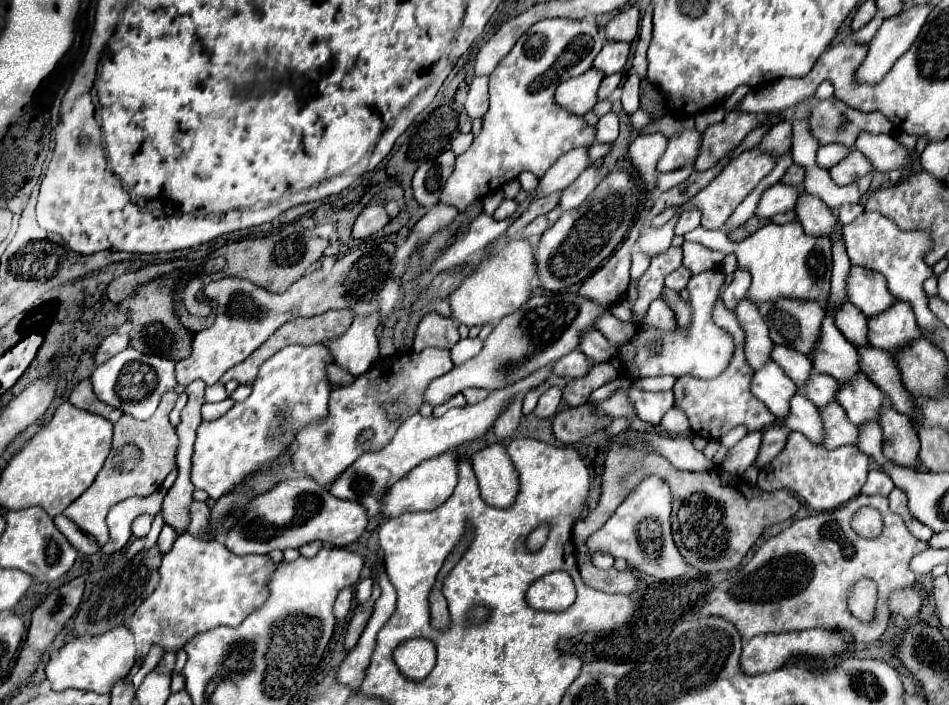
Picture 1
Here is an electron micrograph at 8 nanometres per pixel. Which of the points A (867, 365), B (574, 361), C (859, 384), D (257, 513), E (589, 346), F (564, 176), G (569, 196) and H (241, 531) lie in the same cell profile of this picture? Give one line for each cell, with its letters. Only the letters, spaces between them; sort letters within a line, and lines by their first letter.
A
B
C
D H
E
F
G

